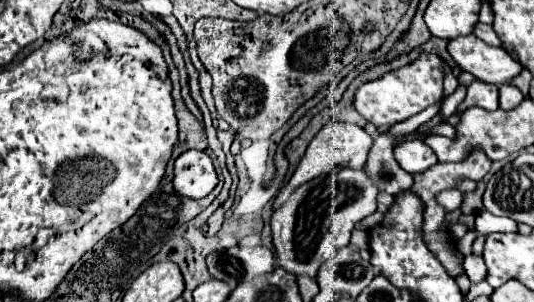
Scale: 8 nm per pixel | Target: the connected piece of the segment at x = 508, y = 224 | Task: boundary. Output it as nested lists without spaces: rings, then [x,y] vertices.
[[[483,209],[483,211],[479,211],[479,215],[475,219],[475,229],[479,233],[493,233],[493,231],[509,233],[509,231],[517,231],[517,223],[509,217],[497,217]]]

